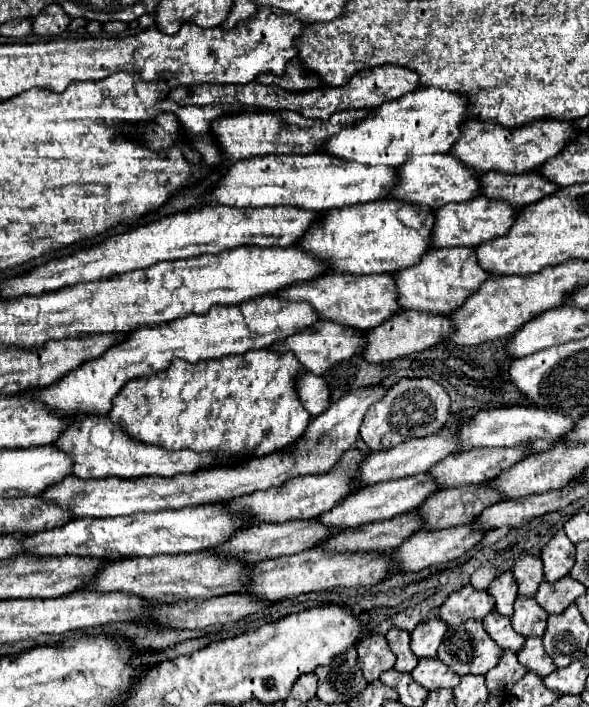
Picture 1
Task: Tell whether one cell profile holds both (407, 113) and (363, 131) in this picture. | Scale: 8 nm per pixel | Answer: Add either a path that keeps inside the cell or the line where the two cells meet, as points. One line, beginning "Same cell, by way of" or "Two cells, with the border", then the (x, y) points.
Same cell, by way of (372, 126), (364, 128)

